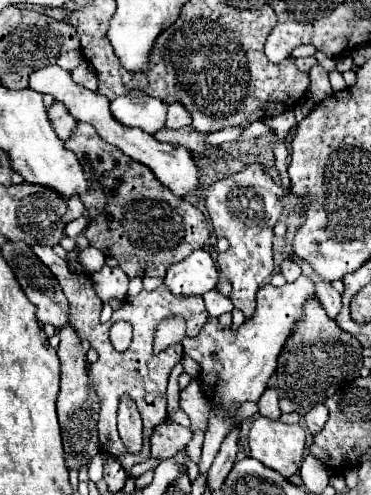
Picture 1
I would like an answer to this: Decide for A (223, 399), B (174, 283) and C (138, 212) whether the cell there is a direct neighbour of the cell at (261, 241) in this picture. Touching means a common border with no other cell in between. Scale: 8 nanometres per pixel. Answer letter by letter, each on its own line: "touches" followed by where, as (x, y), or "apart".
A: touches (255, 299)
B: touches (216, 268)
C: touches (209, 223)

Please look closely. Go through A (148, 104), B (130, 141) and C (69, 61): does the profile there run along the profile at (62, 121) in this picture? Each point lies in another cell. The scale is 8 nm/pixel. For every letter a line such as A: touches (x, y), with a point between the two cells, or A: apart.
A: apart
B: touches (66, 109)
C: apart

